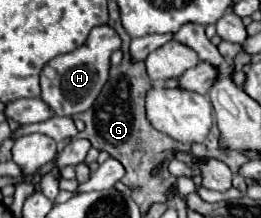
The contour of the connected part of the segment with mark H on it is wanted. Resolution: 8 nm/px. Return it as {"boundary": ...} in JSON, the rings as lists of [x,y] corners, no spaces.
{"boundary":[[[101,25],[89,33],[89,39],[79,49],[51,59],[41,71],[41,99],[51,107],[55,115],[71,117],[75,113],[87,111],[97,95],[101,93],[109,77],[109,57],[115,49],[121,47],[119,35],[109,27]]]}

